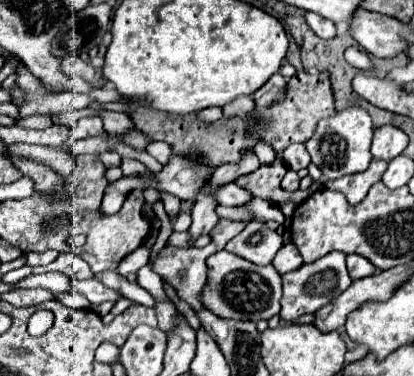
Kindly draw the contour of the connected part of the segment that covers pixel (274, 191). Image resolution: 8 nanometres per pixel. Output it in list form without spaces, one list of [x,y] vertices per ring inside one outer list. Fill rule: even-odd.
[[[277,159],[273,165],[261,165],[257,171],[239,177],[235,183],[243,189],[247,189],[249,193],[253,193],[259,199],[271,201],[271,203],[281,203],[281,201],[293,201],[293,203],[301,203],[305,201],[313,191],[317,191],[321,185],[313,183],[307,191],[283,191],[281,189],[281,179],[287,173],[285,165],[281,159]]]

